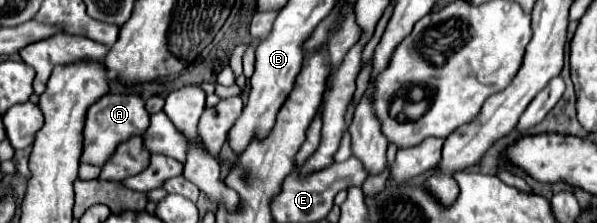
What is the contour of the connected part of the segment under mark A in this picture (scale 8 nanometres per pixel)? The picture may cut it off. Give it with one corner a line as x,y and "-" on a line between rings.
105,94
101,96
85,116
83,128
83,154
81,162
103,166
105,160
113,154
115,146
121,140
127,140
133,134
143,134
149,126
149,114
145,110
145,100
135,94

